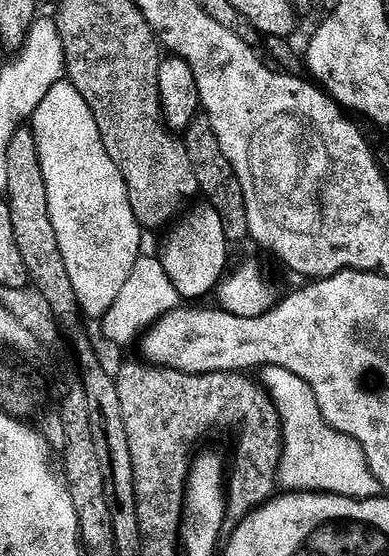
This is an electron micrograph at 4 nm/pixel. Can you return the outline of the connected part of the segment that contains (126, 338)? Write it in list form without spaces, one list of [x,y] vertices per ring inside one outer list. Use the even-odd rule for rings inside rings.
[[[142,255],[135,263],[134,269],[124,279],[123,287],[118,297],[105,308],[102,319],[102,333],[116,345],[126,345],[132,342],[139,333],[146,331],[166,313],[175,311],[181,304],[182,296],[177,287],[169,280],[164,271],[161,258]]]

